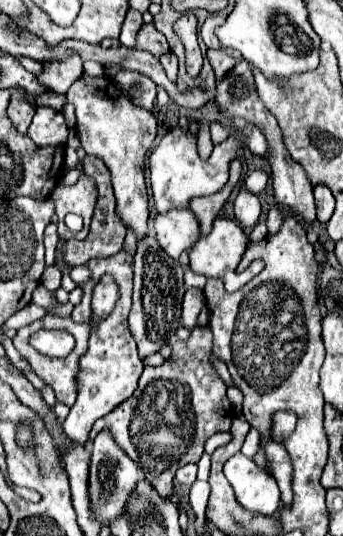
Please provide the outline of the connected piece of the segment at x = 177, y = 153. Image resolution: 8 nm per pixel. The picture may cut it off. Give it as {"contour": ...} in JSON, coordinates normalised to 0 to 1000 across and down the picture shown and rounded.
{"contour":[[[525,239],[496,243],[437,287],[437,347],[455,392],[478,399],[501,388],[548,388],[560,369],[630,362],[665,340],[665,306],[694,291],[694,276],[700,265],[688,257],[665,257],[624,272],[624,284],[606,299],[589,299],[571,284],[571,254],[531,246]]]}

